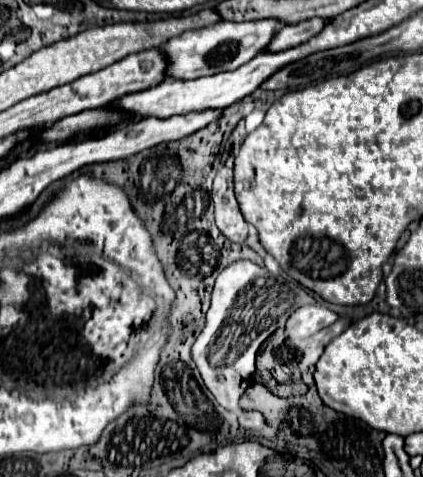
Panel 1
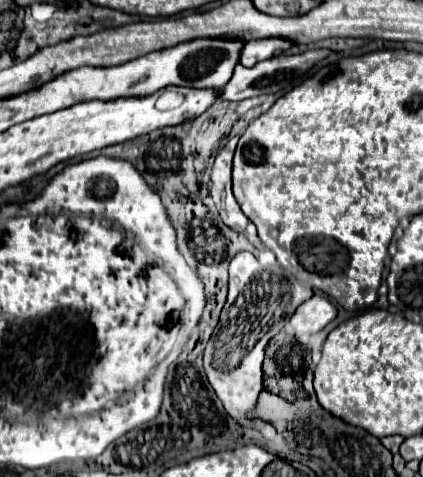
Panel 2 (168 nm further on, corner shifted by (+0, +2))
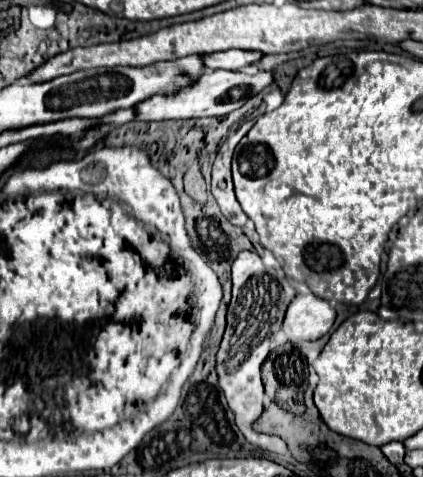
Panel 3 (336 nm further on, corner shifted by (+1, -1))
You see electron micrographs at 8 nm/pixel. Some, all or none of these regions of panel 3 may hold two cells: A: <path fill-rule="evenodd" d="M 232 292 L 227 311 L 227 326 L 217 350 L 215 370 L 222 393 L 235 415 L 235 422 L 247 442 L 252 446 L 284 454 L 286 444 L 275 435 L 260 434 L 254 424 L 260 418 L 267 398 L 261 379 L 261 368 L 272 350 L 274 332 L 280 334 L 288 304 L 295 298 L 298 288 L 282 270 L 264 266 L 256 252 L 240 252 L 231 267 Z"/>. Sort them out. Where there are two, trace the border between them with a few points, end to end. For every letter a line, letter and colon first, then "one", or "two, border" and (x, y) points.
A: one

